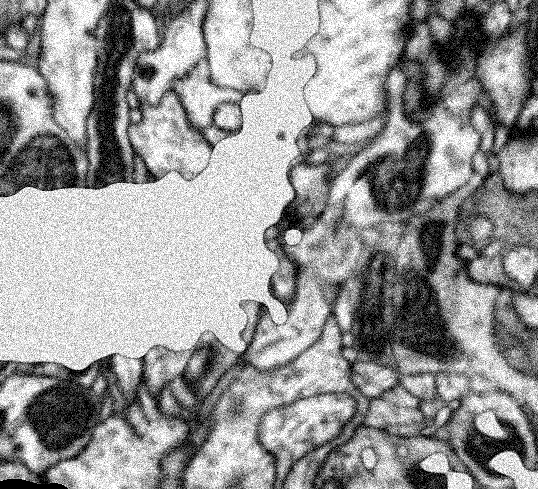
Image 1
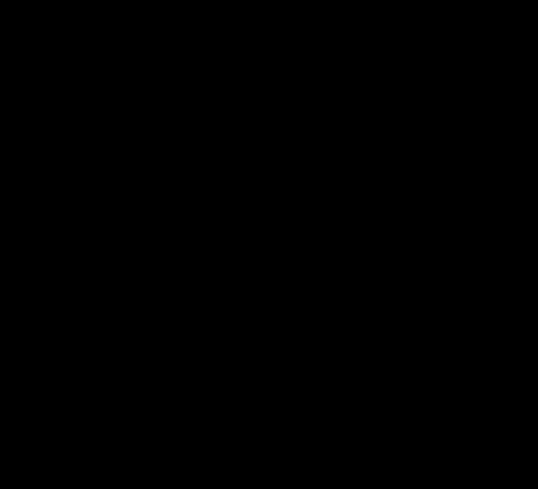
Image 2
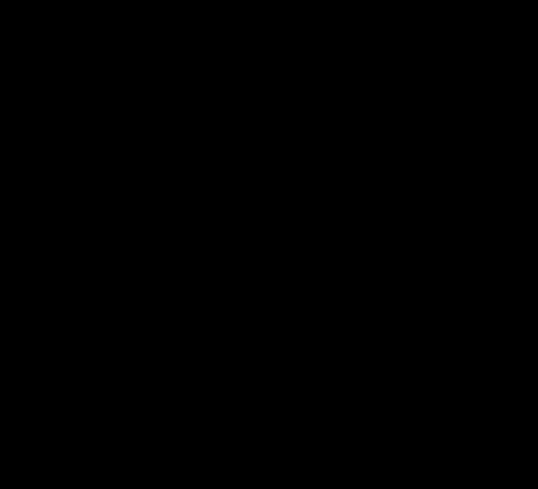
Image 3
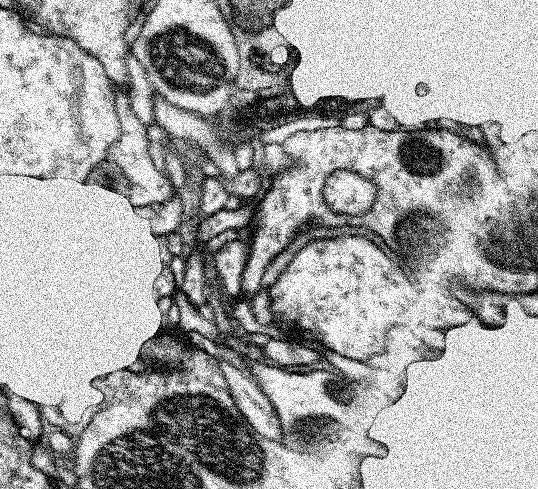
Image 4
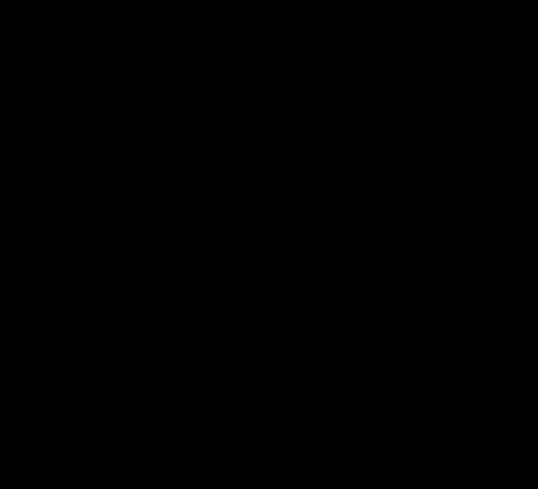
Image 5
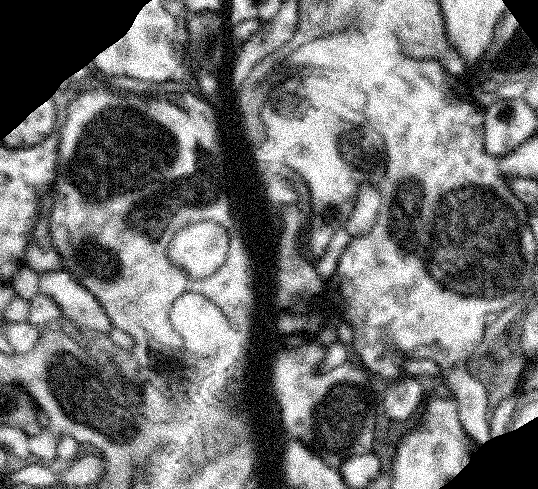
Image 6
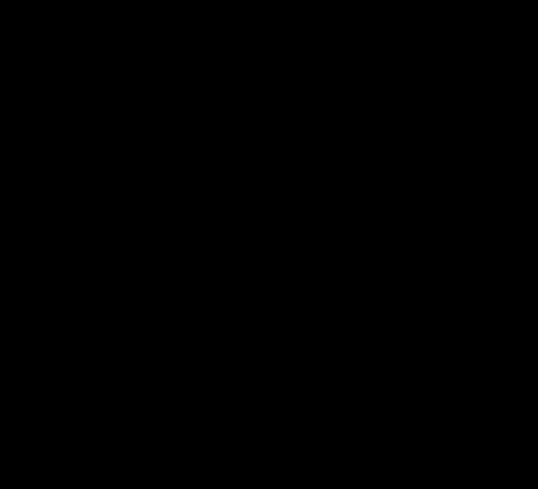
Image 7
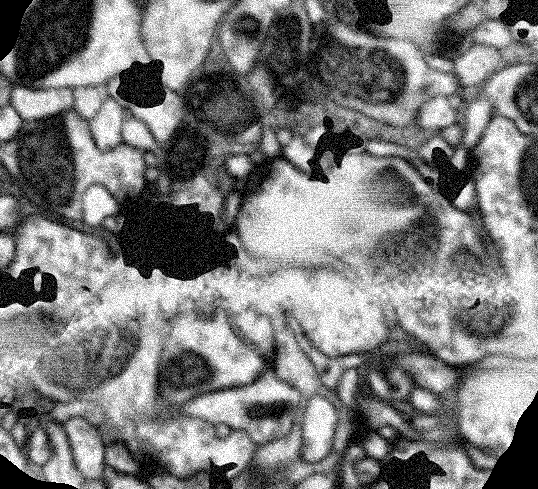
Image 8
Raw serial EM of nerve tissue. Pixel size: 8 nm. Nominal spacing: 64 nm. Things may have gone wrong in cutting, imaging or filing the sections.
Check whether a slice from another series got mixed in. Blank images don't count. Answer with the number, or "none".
none

